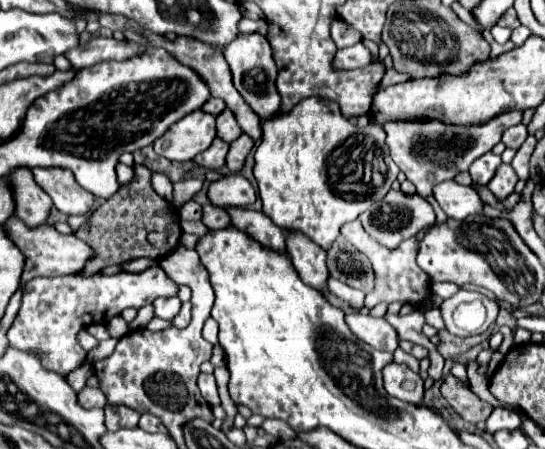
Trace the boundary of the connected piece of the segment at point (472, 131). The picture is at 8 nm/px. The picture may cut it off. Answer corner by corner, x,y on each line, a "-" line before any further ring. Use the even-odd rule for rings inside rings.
502,112
494,116
492,120
484,124
472,124
472,126
458,126
458,124
444,124
442,120
388,120
384,122
384,130
388,134
386,142
390,146
390,154
394,162
400,166
400,170
406,174
406,178
416,186
416,192
426,198
432,194
432,186
442,180
452,180
458,172
468,172
470,164
480,158
482,154
490,152
502,138
502,132
510,126
520,124
522,112

